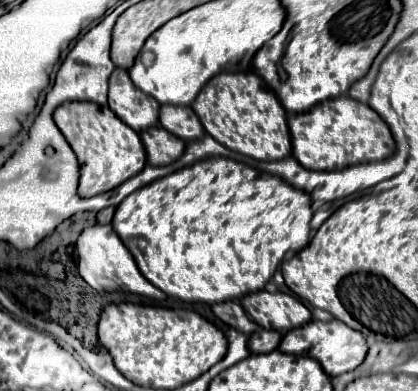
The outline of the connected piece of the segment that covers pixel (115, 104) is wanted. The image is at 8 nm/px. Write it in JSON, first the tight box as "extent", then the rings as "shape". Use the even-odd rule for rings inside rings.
{"extent":[108,69,160,133],"shape":[[[116,69],[110,75],[108,107],[136,133],[158,123],[160,103],[150,95],[142,93],[140,89],[136,89],[124,69]]]}

